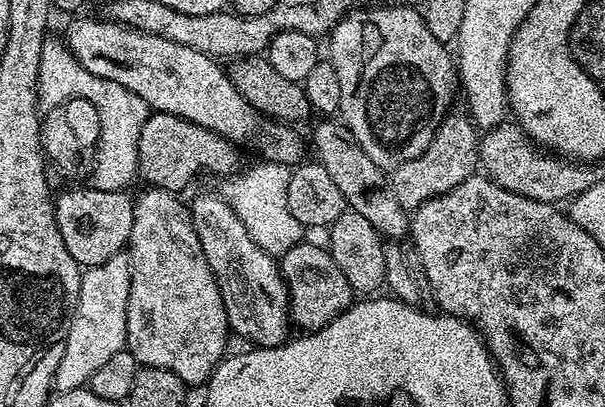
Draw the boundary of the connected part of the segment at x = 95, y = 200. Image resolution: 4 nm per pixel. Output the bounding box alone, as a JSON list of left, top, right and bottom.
[55,186,134,269]

